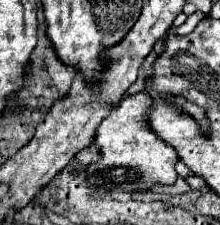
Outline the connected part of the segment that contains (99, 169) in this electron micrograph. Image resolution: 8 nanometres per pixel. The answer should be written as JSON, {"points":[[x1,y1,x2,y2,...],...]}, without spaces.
{"points":[[147,92,135,96,125,96,123,102,105,118,97,130,95,144,101,150,99,162,87,168,87,178,95,188,121,188,125,192,149,190,155,184,175,184,177,172,175,164,179,162,177,150,165,144,149,126,147,116,153,98]]}

